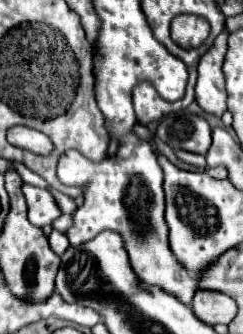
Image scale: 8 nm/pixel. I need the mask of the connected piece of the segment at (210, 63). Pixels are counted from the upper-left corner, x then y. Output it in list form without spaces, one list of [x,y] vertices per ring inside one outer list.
[[[223,30],[211,50],[207,50],[199,60],[199,78],[197,78],[197,104],[207,112],[221,116],[227,108],[227,92],[225,92],[225,80],[221,72],[221,64],[227,52],[227,32]]]

